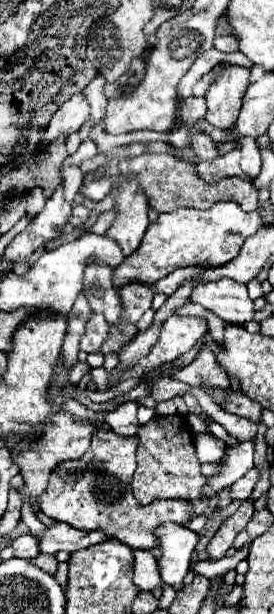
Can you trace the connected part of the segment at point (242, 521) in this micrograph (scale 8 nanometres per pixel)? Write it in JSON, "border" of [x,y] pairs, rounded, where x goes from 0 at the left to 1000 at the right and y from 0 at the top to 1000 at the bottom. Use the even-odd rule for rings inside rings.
{"border":[[[898,813],[898,819],[883,819],[876,829],[854,839],[839,839],[803,855],[803,862],[788,865],[788,871],[774,875],[774,881],[759,888],[766,910],[810,910],[825,904],[825,897],[854,884],[854,875],[905,855],[905,849],[920,845],[920,839],[927,839],[927,819],[912,813]]]}

